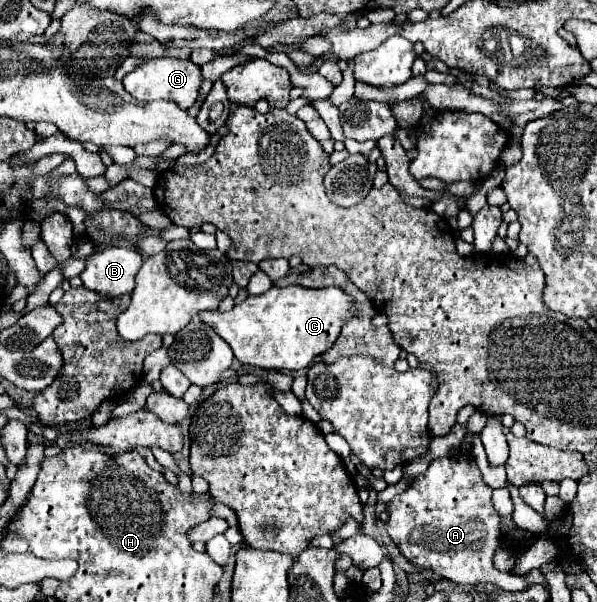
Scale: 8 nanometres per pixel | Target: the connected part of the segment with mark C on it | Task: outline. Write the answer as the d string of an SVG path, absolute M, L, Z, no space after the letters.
M301 285L271 287L263 295L249 295L231 311L201 311L199 319L227 341L235 357L261 369L297 371L327 351L341 333L343 321L351 313L351 297L337 287L305 289Z

